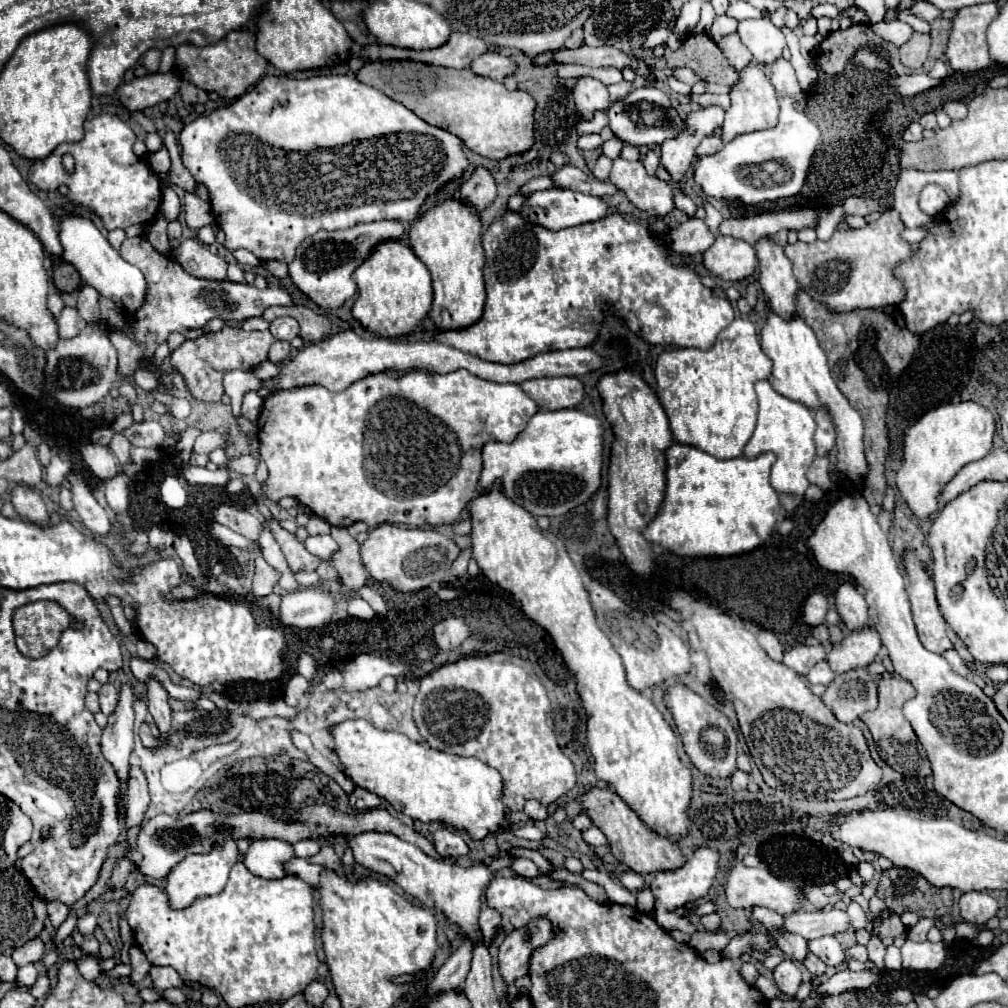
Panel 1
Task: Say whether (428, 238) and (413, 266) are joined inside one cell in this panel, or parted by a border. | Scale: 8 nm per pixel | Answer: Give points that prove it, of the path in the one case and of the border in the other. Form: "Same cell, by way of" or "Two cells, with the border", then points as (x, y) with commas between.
Two cells, with the border (408, 242), (416, 256), (424, 262), (431, 274), (433, 300), (429, 314)

